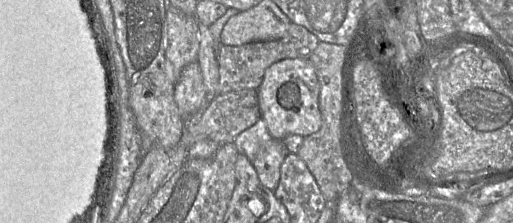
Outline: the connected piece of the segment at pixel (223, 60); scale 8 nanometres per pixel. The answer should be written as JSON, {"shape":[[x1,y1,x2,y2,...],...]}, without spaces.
{"shape":[[290,23,286,34,272,41,258,41,239,46,222,45,218,51,219,84,218,94,250,89,257,90,262,83,265,70,282,59,309,59,319,43,318,38,305,27]]}

